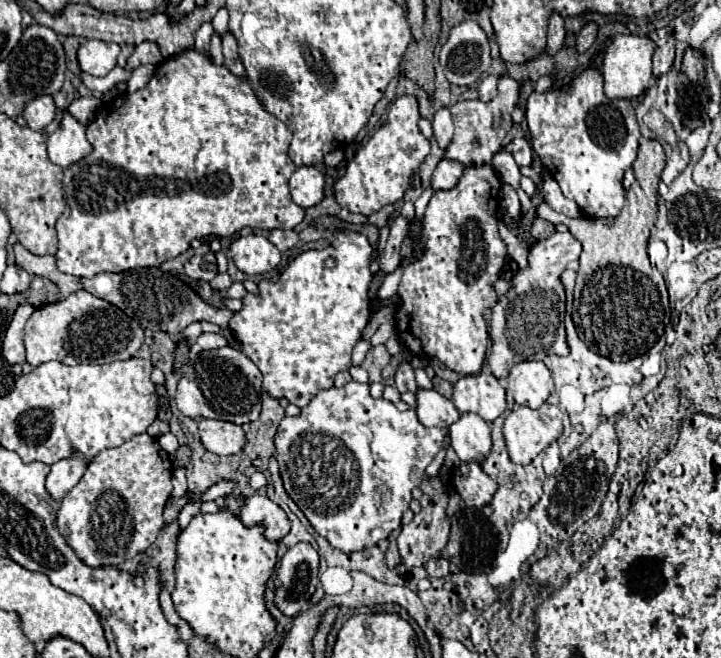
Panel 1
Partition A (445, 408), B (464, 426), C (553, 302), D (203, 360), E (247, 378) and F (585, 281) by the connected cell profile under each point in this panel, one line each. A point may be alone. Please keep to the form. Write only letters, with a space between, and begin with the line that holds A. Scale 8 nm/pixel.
A
B
C
D E
F

